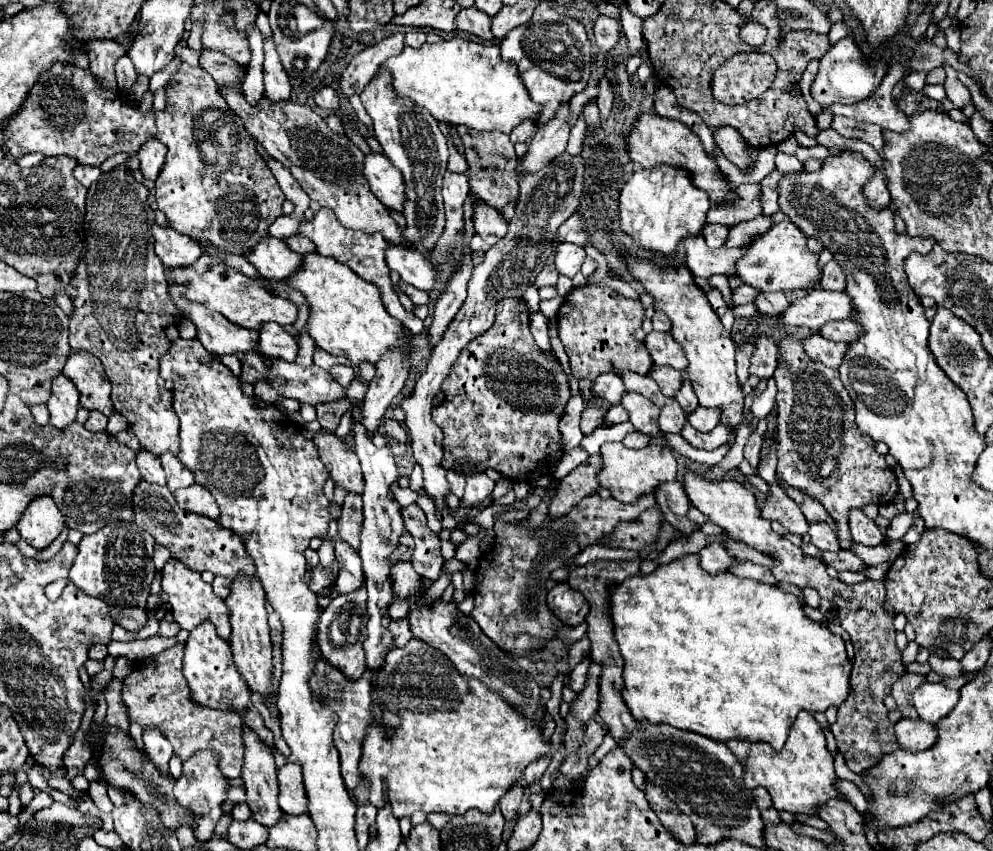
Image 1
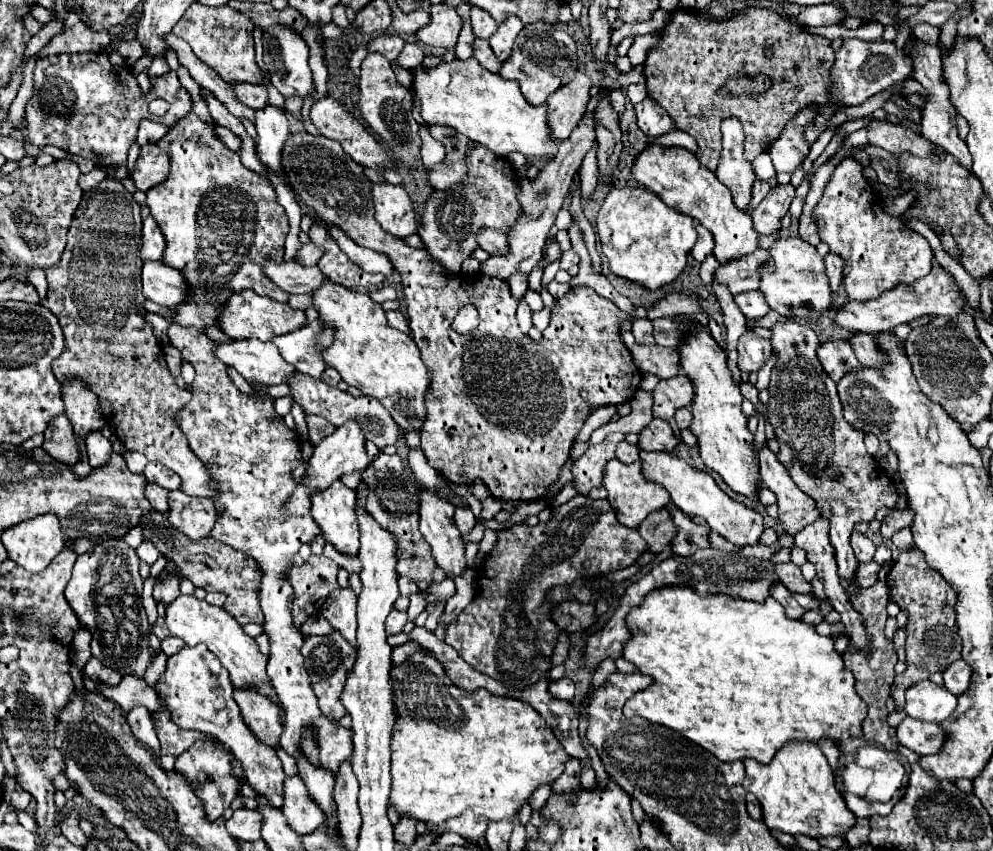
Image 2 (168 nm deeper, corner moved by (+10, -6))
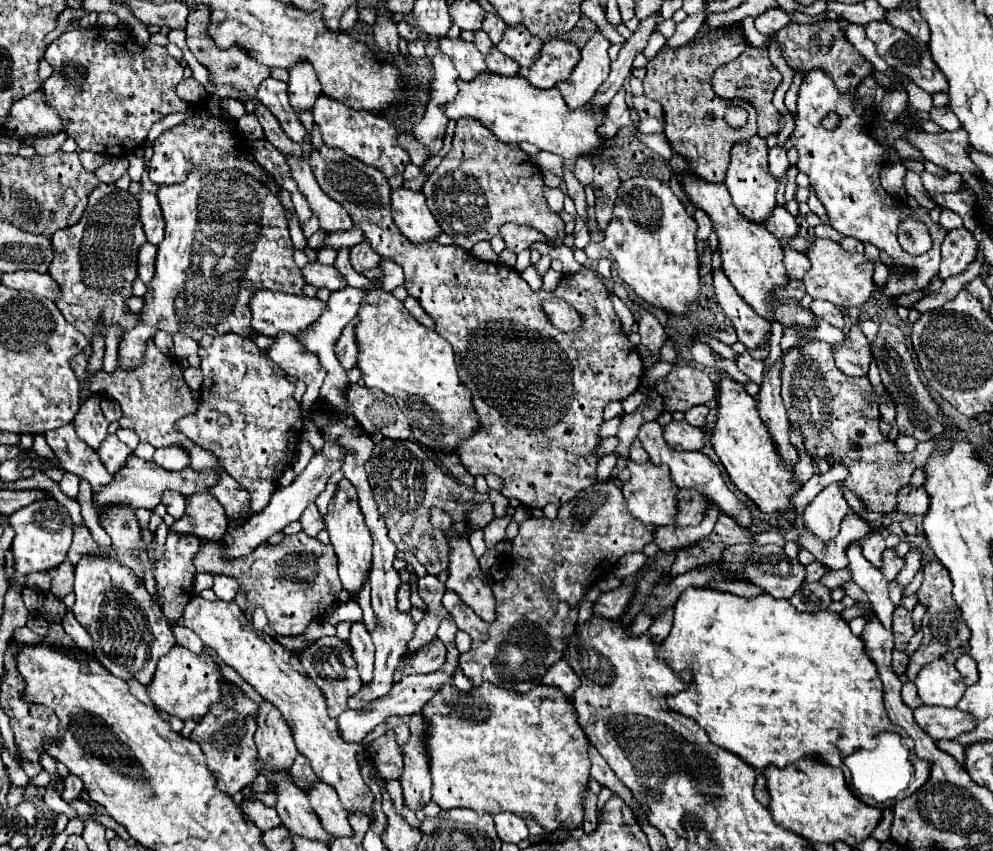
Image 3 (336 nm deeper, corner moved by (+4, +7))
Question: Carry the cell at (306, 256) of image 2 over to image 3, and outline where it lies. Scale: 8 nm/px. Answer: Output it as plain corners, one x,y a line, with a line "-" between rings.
351,227
349,231
343,231
343,229
341,229
341,231
331,233
331,235
325,239
325,245
335,247
335,249
341,249
341,247
355,247
355,245
359,245
363,239
365,239
363,231
357,229
357,227

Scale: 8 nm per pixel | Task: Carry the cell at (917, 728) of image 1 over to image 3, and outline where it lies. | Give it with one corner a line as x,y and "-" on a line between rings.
921,705
913,711
915,723
937,739
957,739
961,733
975,729
975,717
961,709
945,709
945,707
927,707

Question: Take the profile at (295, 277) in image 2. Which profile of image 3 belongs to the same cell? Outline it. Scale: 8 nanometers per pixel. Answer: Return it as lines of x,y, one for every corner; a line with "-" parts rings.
315,261
315,263
305,265
303,275
305,275
307,283
311,283
315,287
325,287
329,291
339,291
339,289
347,287
345,277
333,265
321,265

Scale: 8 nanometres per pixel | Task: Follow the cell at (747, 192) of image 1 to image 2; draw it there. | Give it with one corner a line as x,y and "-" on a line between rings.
771,178
771,180
767,180
767,182
755,180
755,184
753,184
753,196
751,196
751,202
749,202
749,212
757,208
757,204
765,198
765,194
769,192
769,188
771,188
771,186
775,186
775,184
777,184
777,180
775,180
775,178

